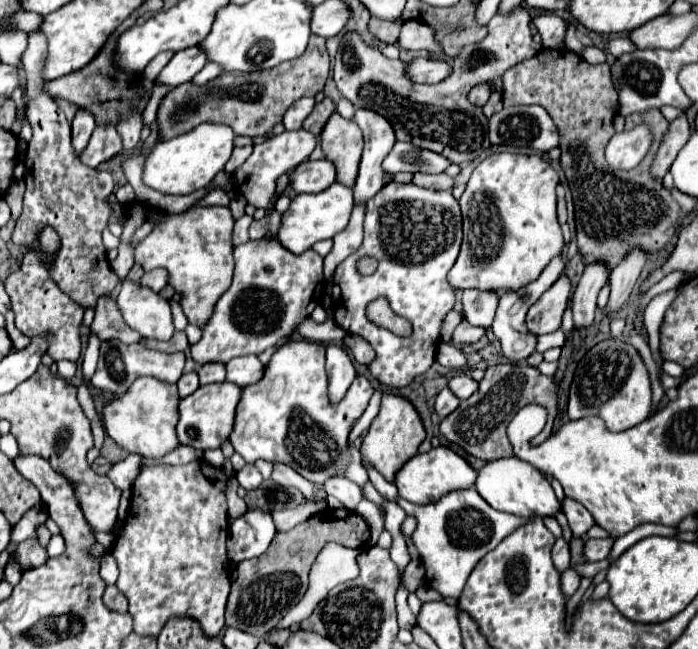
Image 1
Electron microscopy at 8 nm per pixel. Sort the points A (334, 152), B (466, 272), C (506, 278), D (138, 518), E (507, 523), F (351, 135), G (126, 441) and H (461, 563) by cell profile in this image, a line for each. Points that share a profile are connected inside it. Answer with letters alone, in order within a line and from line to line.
A F
B C
D
E H
G

